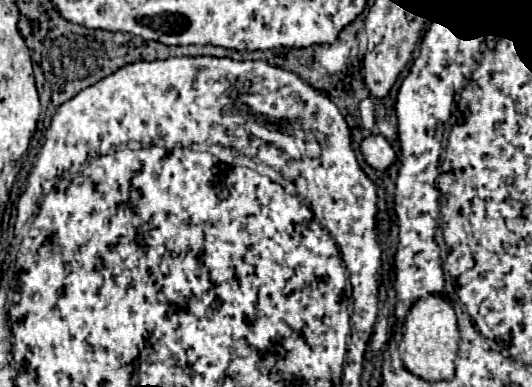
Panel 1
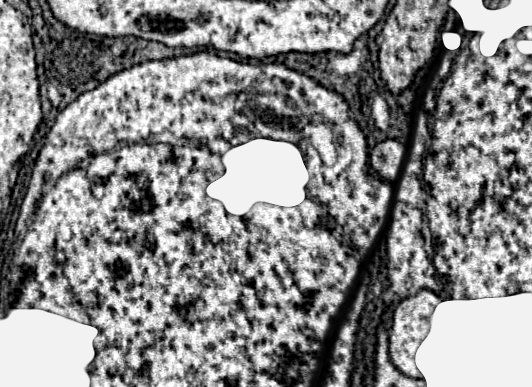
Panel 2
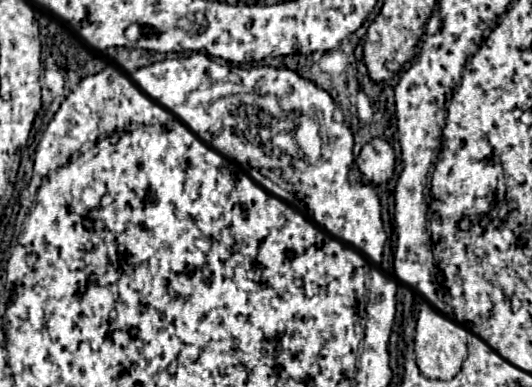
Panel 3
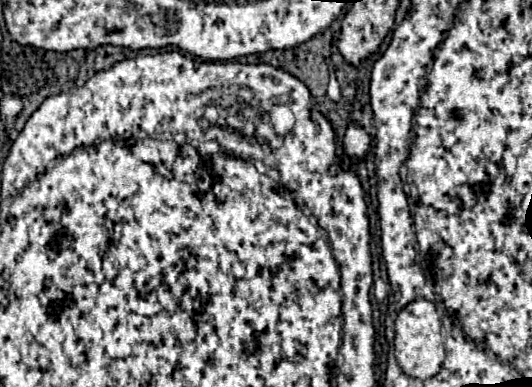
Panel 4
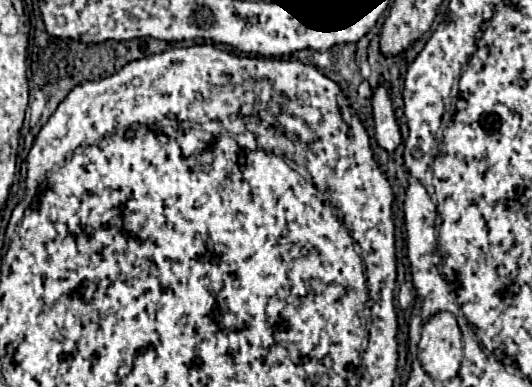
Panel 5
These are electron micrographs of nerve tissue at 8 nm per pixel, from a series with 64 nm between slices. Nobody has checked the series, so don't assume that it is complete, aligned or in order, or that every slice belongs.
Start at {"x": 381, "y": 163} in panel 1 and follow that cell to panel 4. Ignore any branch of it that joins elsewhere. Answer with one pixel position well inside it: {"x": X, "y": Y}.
{"x": 357, "y": 140}

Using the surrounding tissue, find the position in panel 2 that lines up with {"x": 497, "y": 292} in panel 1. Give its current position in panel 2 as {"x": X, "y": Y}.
{"x": 488, "y": 287}

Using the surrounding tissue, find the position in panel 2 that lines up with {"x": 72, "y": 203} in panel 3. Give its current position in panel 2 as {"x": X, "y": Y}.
{"x": 70, "y": 210}

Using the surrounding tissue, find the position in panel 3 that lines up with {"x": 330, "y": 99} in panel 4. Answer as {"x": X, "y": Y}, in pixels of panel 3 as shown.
{"x": 356, "y": 107}

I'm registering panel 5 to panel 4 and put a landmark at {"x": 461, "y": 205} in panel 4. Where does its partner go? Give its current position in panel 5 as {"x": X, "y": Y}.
{"x": 486, "y": 214}

